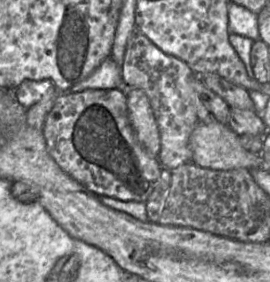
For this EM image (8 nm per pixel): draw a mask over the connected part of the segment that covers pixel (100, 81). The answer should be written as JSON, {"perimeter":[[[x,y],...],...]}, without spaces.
{"perimeter":[[[110,56],[85,80],[76,84],[69,92],[78,93],[86,90],[124,89],[122,66]]]}

